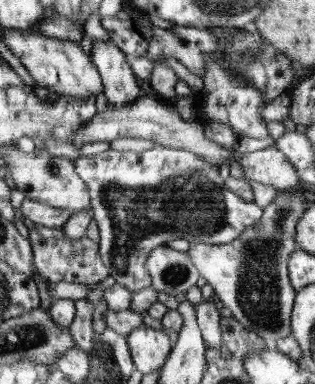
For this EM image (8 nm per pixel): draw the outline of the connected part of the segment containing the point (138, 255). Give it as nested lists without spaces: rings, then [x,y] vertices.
[[[156,145],[148,153],[132,153],[132,151],[106,151],[103,153],[104,159],[100,157],[93,156],[80,156],[75,161],[76,171],[78,176],[85,181],[85,184],[89,187],[90,196],[90,207],[93,212],[93,217],[96,220],[97,226],[99,227],[100,240],[99,240],[99,251],[102,257],[102,264],[104,268],[110,272],[110,277],[114,278],[116,284],[122,285],[132,292],[140,291],[142,288],[151,285],[151,278],[146,270],[146,259],[150,255],[151,249],[155,247],[166,245],[168,241],[173,239],[187,239],[189,242],[197,243],[207,243],[210,245],[220,245],[225,243],[230,243],[233,239],[236,239],[247,227],[253,226],[264,213],[263,209],[258,207],[254,202],[248,203],[240,197],[237,197],[228,187],[225,185],[226,181],[222,179],[219,173],[219,167],[214,166],[200,158],[200,156],[185,150],[174,149],[172,147],[163,147]]]

